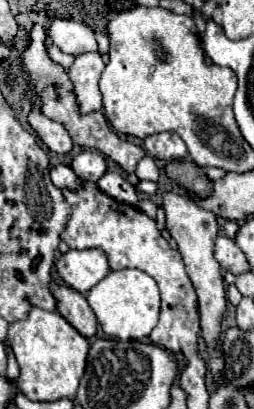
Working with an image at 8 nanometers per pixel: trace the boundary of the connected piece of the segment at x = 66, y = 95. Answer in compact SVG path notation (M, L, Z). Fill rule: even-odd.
M32 24L32 28L28 30L28 44L22 52L22 62L20 68L24 72L24 78L28 82L30 90L30 100L34 104L38 104L40 112L44 116L48 116L54 122L60 122L68 134L72 136L74 144L82 146L82 148L94 148L98 152L102 152L104 156L112 158L114 162L118 162L126 172L134 172L140 158L146 156L146 152L142 150L142 146L128 142L126 138L120 138L114 128L108 124L106 116L102 112L90 112L90 114L82 114L80 108L76 108L76 94L72 92L72 82L68 80L68 70L62 68L60 64L56 64L46 50L46 30L40 24Z

